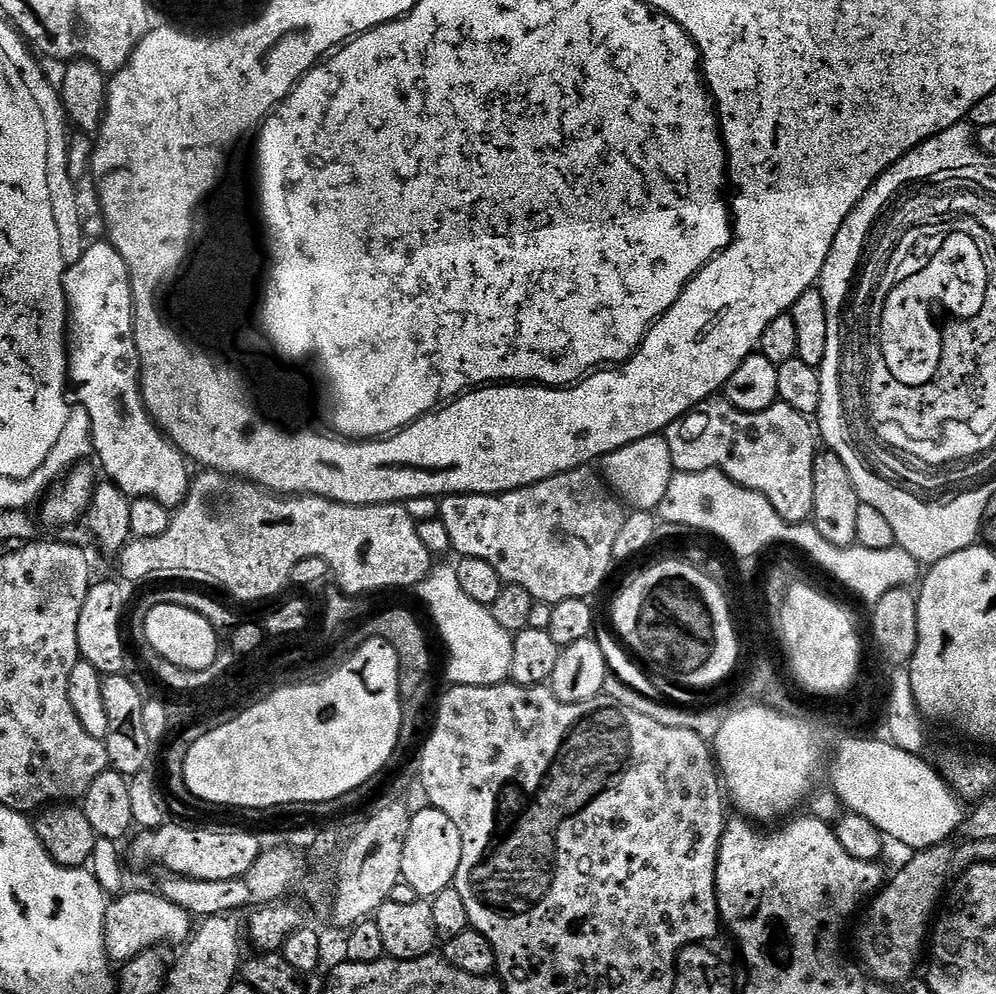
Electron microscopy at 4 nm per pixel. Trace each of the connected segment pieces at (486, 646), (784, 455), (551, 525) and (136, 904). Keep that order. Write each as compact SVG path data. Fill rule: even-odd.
M433 567L428 577L418 585L419 592L448 651L447 683L466 688L485 688L505 683L510 677L513 633L502 630L485 605L472 603L462 594L455 567Z
M773 406L767 412L754 412L741 415L740 420L724 420L720 412L693 410L680 416L662 435L669 446L669 457L673 469L682 472L708 472L715 470L729 476L736 484L755 492L761 492L771 502L774 510L789 524L803 524L811 517L814 502L814 474L812 473L813 453L803 452L792 437L792 428L785 413Z
M588 466L551 476L513 492L502 492L498 496L445 496L439 504L438 518L442 526L446 526L452 552L457 557L469 556L489 563L505 585L516 584L529 592L533 601L549 606L570 598L592 598L603 586L608 567L614 564L614 541L618 539L618 530L622 530L626 515L620 500Z
M125 891L109 903L106 910L104 927L104 945L109 961L113 965L123 966L138 958L151 948L168 946L168 943L184 946L194 933L194 918L182 906L174 906L165 896L152 892Z

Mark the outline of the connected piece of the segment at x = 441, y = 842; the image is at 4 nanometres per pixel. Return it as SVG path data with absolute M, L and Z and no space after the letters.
M424 806L421 812L413 811L411 817L406 846L402 850L400 874L403 883L409 884L417 897L431 898L455 885L458 866L462 862L462 838L458 834L458 826L454 826L448 815L437 808Z

